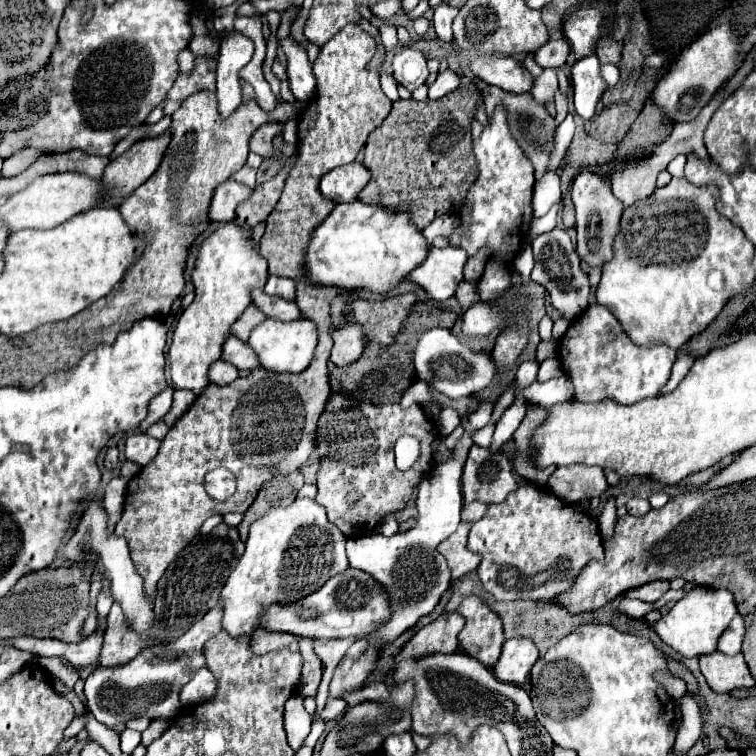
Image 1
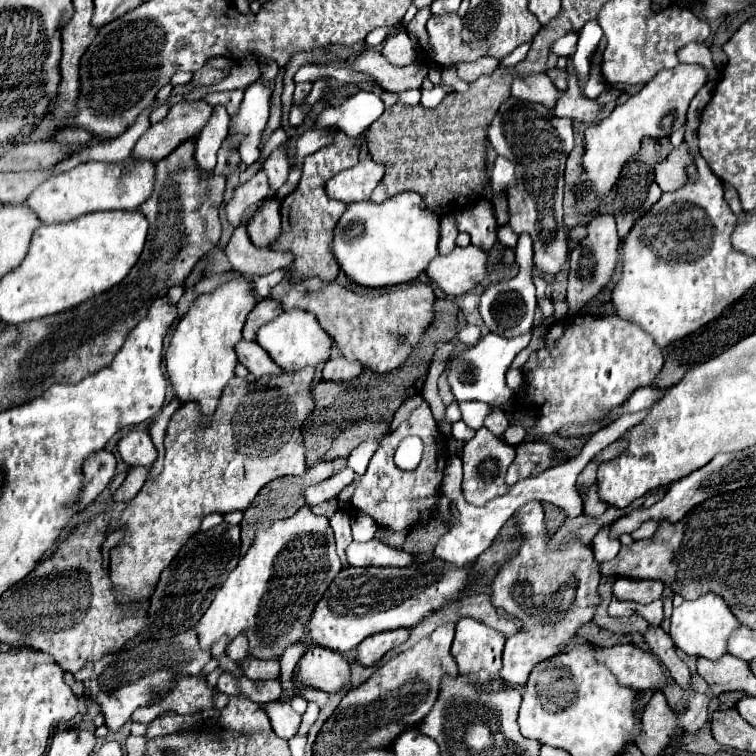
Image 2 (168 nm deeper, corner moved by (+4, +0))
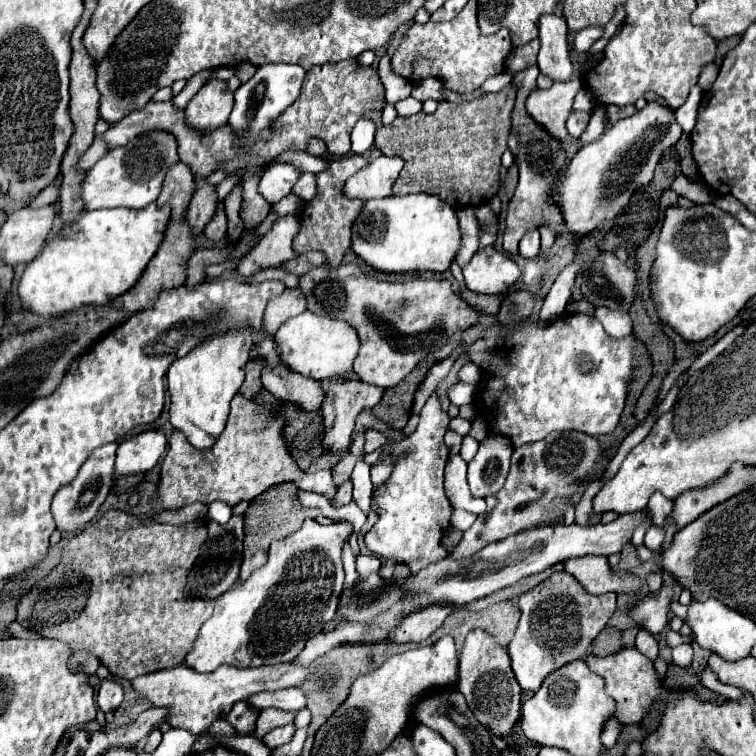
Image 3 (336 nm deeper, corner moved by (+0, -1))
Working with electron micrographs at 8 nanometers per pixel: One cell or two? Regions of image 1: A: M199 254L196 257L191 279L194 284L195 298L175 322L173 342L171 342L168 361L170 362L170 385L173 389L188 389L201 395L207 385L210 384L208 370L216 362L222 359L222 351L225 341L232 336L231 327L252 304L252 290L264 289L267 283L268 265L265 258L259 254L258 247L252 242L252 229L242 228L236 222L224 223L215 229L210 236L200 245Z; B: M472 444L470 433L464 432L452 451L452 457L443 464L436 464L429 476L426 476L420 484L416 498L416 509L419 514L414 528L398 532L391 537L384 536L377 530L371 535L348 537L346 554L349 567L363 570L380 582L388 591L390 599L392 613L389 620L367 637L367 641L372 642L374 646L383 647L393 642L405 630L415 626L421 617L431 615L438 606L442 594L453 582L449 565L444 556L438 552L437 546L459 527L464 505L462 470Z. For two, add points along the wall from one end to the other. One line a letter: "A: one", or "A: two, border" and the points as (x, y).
A: one
B: one

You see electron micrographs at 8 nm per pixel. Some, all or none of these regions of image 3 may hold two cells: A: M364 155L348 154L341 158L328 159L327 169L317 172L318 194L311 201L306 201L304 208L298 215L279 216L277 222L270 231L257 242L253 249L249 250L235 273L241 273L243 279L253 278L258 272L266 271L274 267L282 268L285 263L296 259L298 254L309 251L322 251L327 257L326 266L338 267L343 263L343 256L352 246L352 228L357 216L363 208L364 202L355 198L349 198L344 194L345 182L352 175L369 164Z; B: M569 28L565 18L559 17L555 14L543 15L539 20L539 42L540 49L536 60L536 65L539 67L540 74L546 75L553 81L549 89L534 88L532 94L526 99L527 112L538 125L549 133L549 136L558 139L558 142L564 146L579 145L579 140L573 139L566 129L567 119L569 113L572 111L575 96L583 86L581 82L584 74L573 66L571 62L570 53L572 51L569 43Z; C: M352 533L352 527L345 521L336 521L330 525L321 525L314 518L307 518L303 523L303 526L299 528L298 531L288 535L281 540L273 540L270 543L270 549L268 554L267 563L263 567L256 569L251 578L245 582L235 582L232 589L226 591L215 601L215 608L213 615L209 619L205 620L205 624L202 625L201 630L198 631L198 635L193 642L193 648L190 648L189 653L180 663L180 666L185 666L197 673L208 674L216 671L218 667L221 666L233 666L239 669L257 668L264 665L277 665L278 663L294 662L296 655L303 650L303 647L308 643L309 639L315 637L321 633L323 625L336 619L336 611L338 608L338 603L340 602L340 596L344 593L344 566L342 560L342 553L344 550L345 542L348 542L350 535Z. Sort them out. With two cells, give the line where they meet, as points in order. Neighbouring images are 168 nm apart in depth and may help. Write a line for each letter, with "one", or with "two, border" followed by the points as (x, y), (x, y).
A: two, border (296, 215), (299, 217), (300, 226), (292, 241), (292, 247), (297, 254)
B: two, border (573, 66), (571, 74), (567, 79), (553, 82)
C: one

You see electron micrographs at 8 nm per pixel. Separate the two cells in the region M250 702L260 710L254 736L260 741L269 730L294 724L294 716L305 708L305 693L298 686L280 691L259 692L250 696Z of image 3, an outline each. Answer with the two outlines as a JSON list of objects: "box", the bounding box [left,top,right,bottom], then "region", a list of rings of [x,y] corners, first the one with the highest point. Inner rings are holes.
[{"box":[250,686,306,716],"region":[[[295,686],[280,689],[280,691],[255,693],[250,696],[250,702],[259,710],[275,708],[296,716],[305,708],[306,698],[305,693]]]},{"box":[254,708,294,741],"region":[[[275,708],[260,710],[254,736],[261,741],[269,730],[288,724],[294,724],[294,716],[292,714],[286,714],[286,712]]]}]

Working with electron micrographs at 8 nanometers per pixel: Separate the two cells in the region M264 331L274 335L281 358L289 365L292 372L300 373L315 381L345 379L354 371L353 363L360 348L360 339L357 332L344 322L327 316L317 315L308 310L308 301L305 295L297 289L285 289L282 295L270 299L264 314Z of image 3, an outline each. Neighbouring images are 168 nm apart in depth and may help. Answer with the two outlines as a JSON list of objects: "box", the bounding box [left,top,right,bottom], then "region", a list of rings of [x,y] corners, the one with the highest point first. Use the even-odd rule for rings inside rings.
[{"box":[264,289,308,335],"region":[[[285,289],[282,295],[270,299],[264,314],[264,331],[274,335],[288,319],[308,310],[305,295],[297,289]]]},{"box":[274,310,360,381],"region":[[[305,310],[300,315],[288,319],[274,333],[281,358],[292,372],[300,373],[315,381],[345,379],[354,371],[353,363],[360,348],[357,332],[344,322]]]}]

